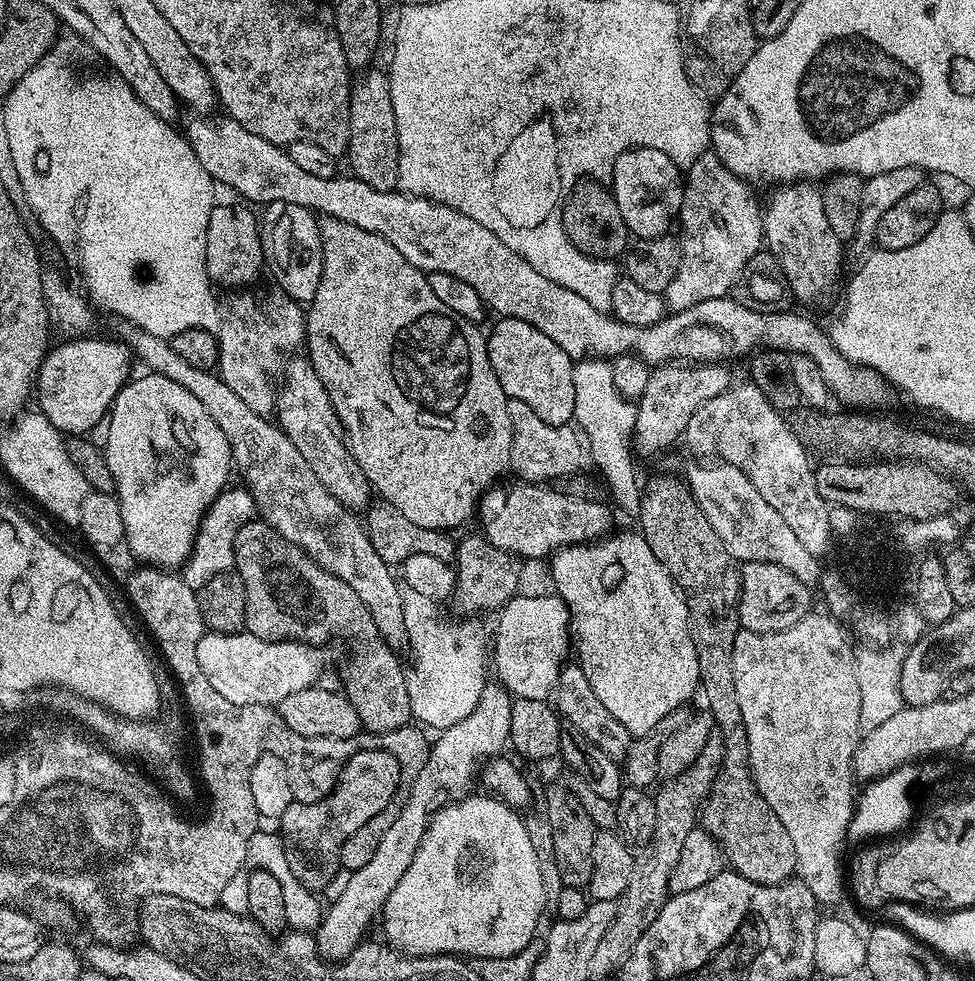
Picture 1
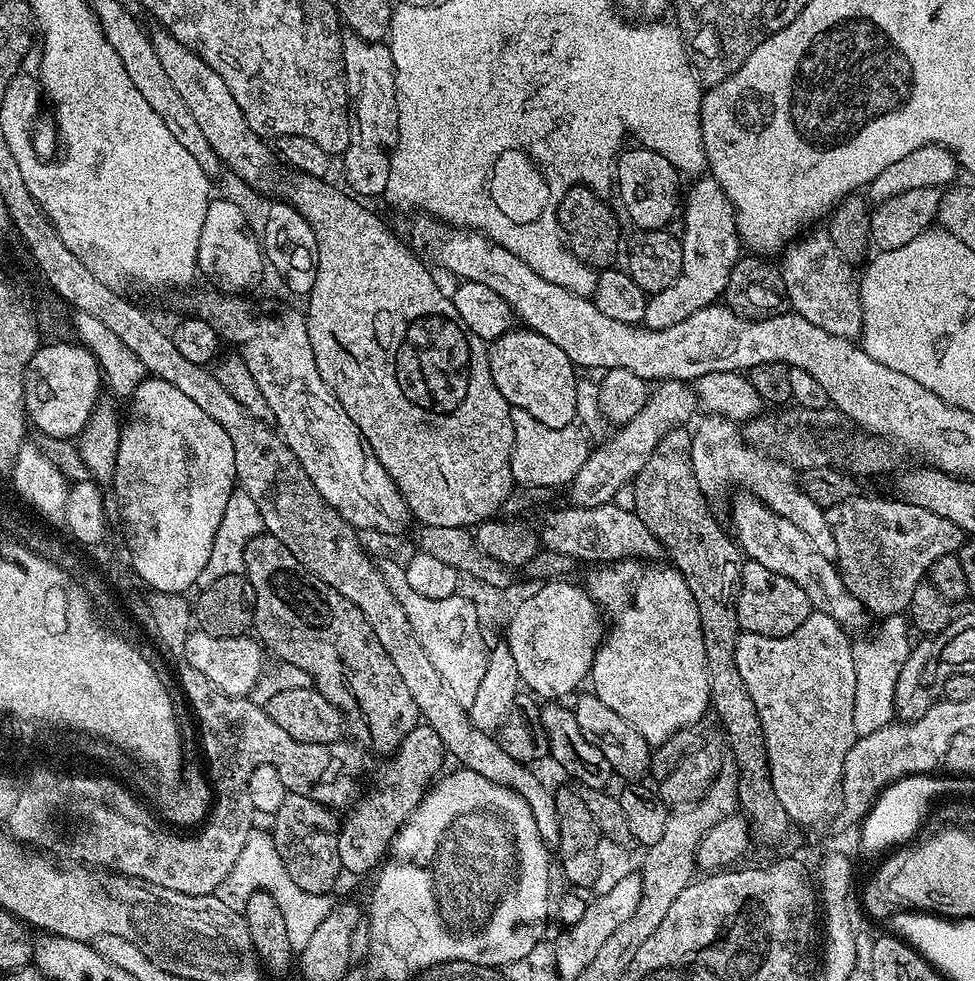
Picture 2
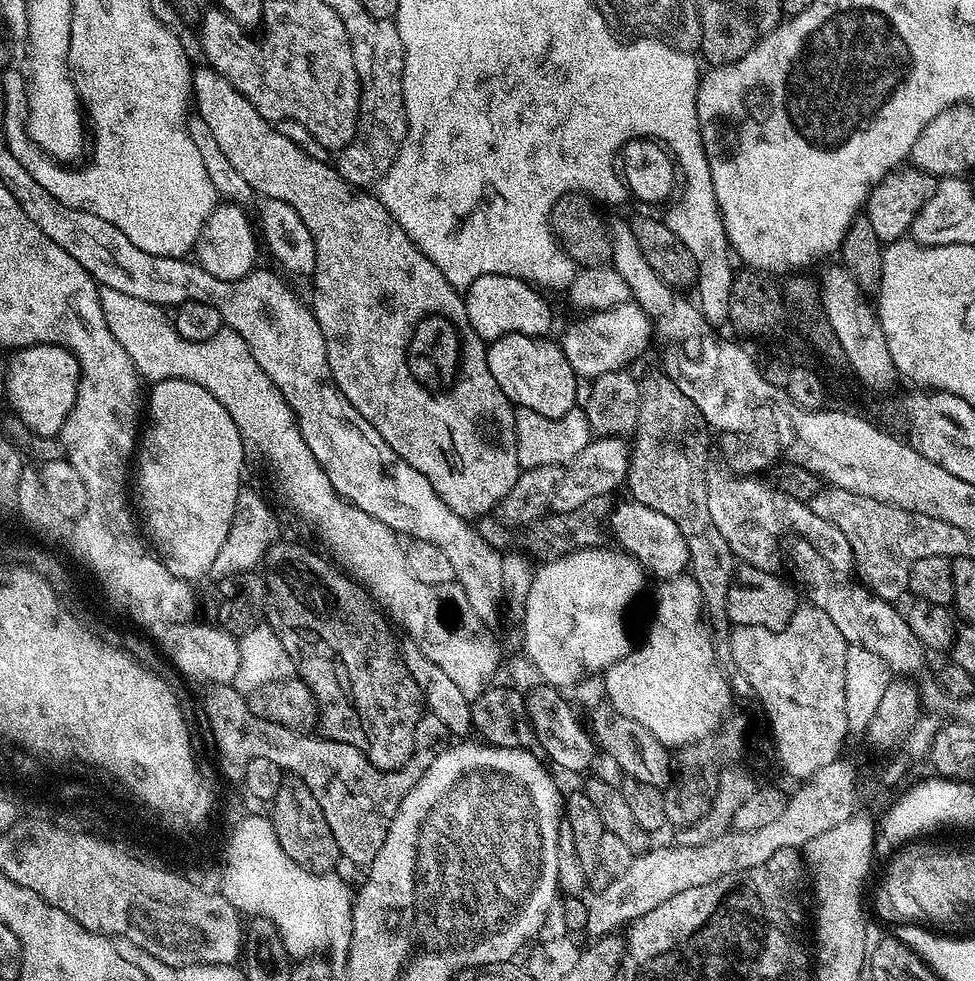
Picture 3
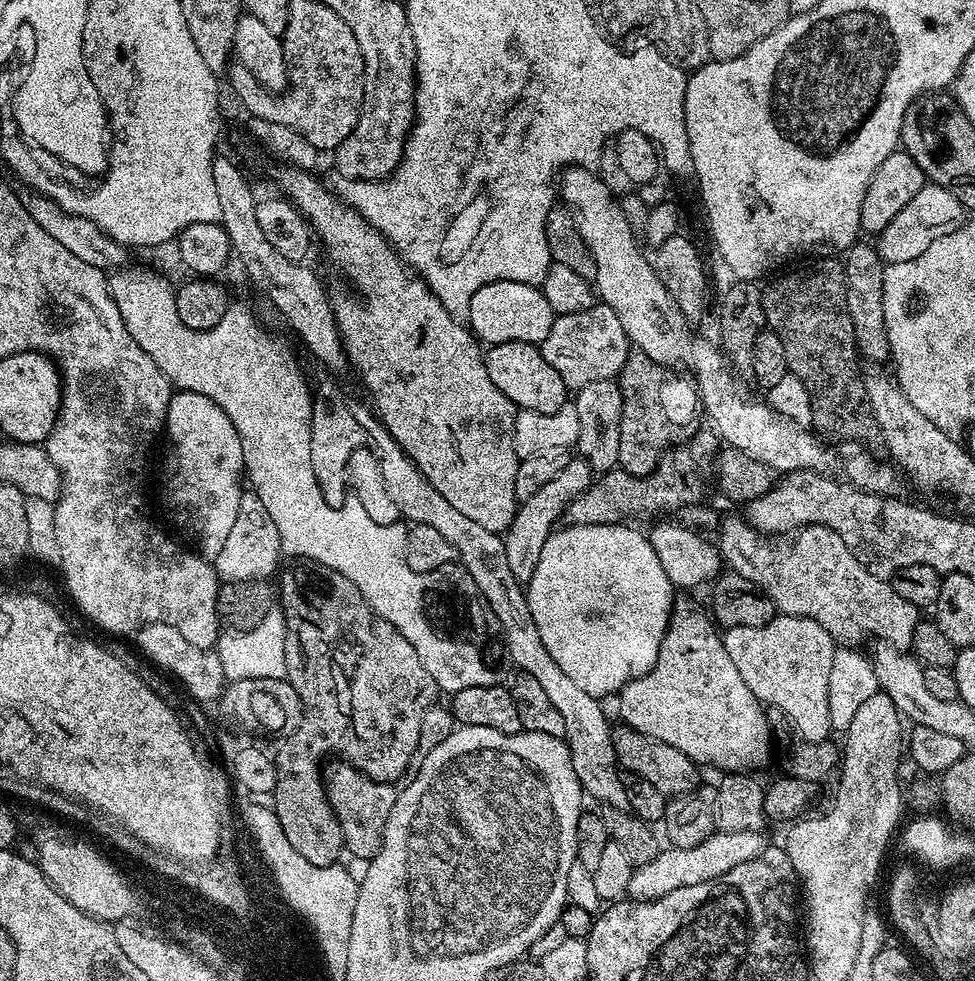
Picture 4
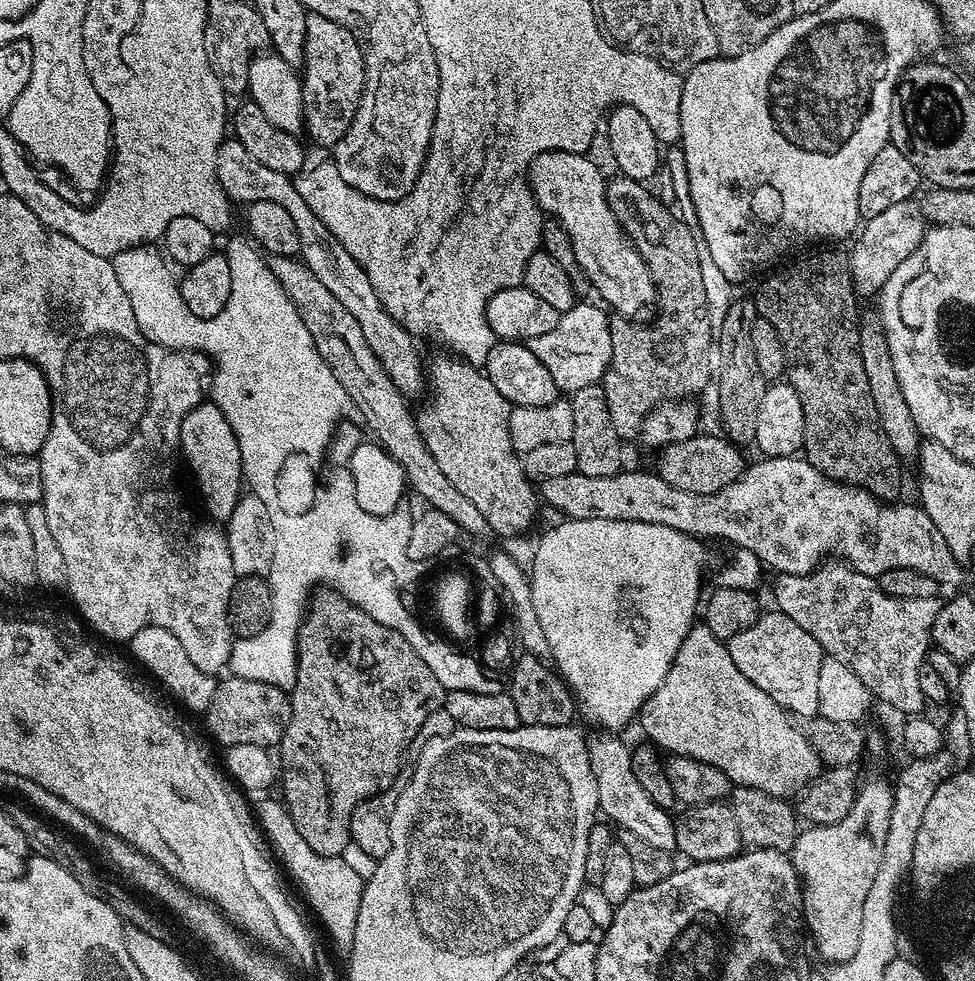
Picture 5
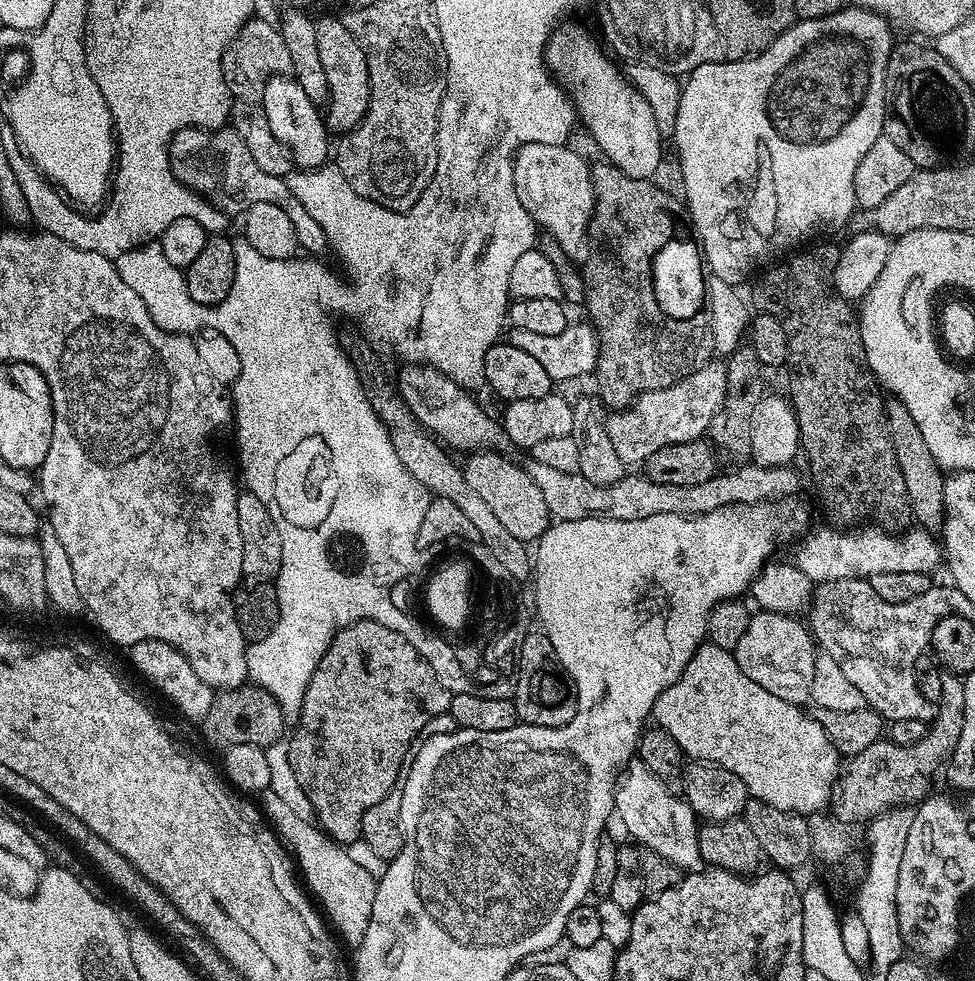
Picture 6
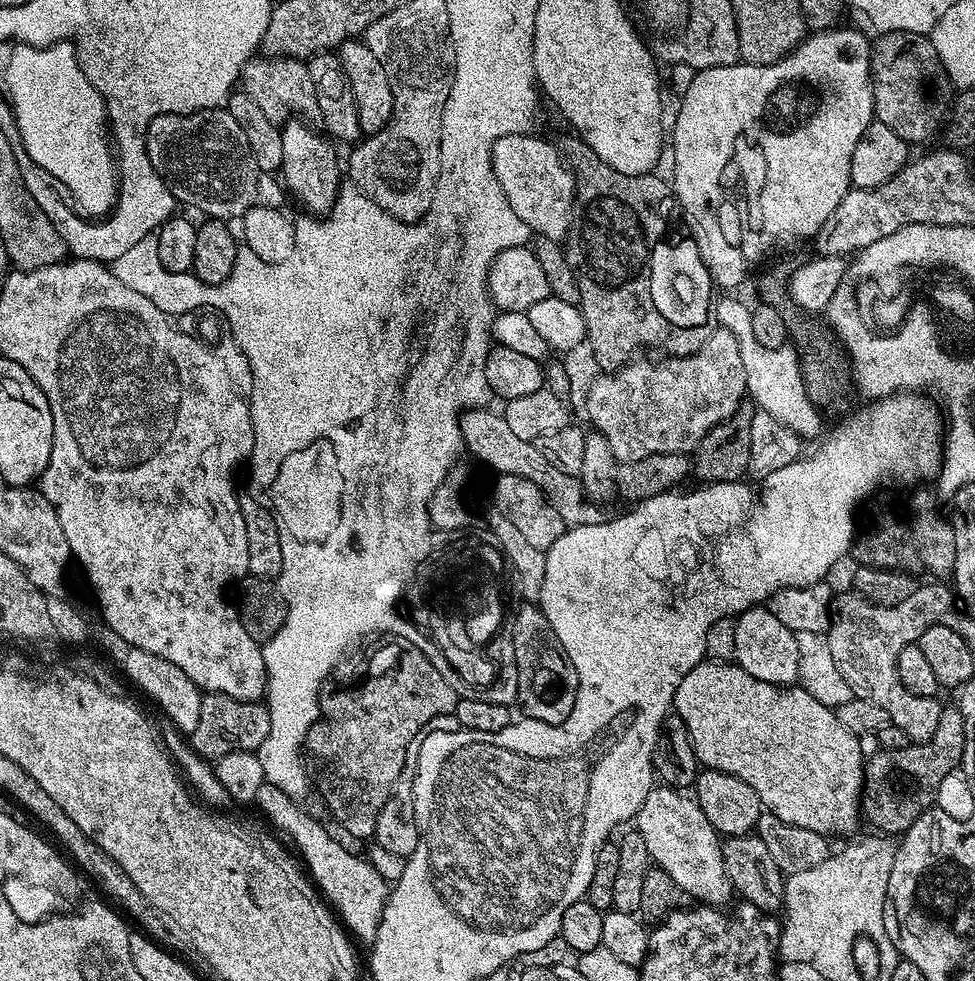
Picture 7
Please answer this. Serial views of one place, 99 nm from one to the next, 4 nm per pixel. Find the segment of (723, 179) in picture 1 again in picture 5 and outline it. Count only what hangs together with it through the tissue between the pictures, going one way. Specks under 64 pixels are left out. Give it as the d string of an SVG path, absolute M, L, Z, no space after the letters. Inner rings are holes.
M592 302L581 303L571 312L563 313L554 330L538 334L538 338L530 338L526 342L534 358L538 358L538 362L550 370L550 378L554 378L557 389L564 394L582 390L582 386L600 384L612 360L609 313L603 307L595 308L588 303Z

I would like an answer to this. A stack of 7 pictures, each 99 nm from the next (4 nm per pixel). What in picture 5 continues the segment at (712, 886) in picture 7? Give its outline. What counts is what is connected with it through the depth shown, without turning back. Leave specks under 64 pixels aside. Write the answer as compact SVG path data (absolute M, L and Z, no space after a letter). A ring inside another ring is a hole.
M597 732L592 736L588 736L586 743L588 746L588 757L591 760L591 770L596 781L598 782L598 796L600 798L599 811L604 812L609 821L613 825L630 830L634 834L638 834L638 838L646 838L646 842L651 842L653 846L659 848L675 849L678 844L678 833L671 816L665 809L659 808L658 805L651 800L648 791L638 782L637 774L633 770L632 754L629 745L625 745L620 739L613 738L615 736L610 732Z

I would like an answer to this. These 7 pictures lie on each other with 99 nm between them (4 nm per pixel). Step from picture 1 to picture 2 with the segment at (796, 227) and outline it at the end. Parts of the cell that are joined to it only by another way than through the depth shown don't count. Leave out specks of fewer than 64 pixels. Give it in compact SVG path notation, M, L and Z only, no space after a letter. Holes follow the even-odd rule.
M827 231L807 236L789 244L783 253L782 291L791 311L835 336L859 337L864 326L864 311L860 305L858 276L852 273L855 272L853 265L840 257Z

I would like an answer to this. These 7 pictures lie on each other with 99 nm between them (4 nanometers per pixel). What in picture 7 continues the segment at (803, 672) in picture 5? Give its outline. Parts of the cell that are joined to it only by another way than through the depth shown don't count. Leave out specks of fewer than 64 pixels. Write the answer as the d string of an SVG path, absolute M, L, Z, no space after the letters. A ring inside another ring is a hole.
M757 606L747 608L735 617L734 630L734 663L746 674L758 678L762 682L792 686L799 681L798 642L796 633L792 632L773 614L771 607Z

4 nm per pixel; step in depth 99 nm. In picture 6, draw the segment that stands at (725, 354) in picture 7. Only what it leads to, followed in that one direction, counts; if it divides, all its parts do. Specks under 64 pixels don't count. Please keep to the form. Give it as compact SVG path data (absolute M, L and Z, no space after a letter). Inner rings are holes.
M709 362L662 390L643 392L630 407L613 411L608 417L610 442L626 466L643 465L662 446L701 439L707 433L714 414L724 404L726 367Z

